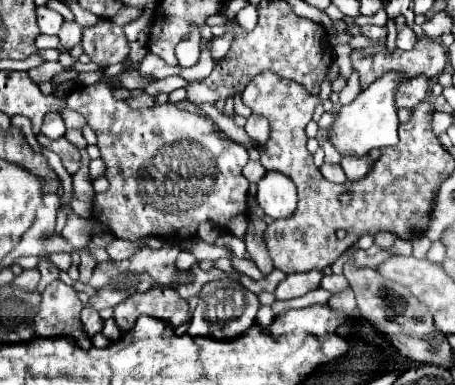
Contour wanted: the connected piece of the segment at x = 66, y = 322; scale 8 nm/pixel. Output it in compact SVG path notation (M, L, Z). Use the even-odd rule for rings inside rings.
M49 284L41 293L41 309L35 317L35 335L37 337L71 337L79 347L89 349L91 341L81 329L79 313L83 303L72 286Z

